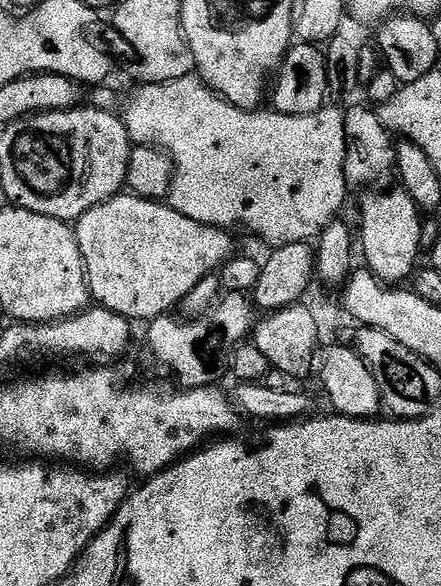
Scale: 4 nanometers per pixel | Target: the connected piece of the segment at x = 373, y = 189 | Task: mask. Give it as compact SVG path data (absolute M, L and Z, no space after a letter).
M372 185L363 192L360 199L360 231L358 227L358 247L362 252L362 259L366 262L367 270L371 271L381 283L385 285L403 284L403 279L417 270L416 258L420 255L420 218L422 212L416 206L416 202L410 197L410 193L403 185L396 187L380 187L384 185Z

